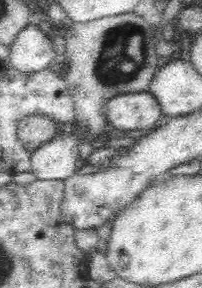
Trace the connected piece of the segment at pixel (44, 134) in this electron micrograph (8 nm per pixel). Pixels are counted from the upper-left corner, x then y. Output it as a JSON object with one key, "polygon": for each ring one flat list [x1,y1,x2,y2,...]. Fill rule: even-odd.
{"polygon":[[40,113,22,116,16,122,16,138,30,152,54,137,58,130,59,125,52,118]]}

